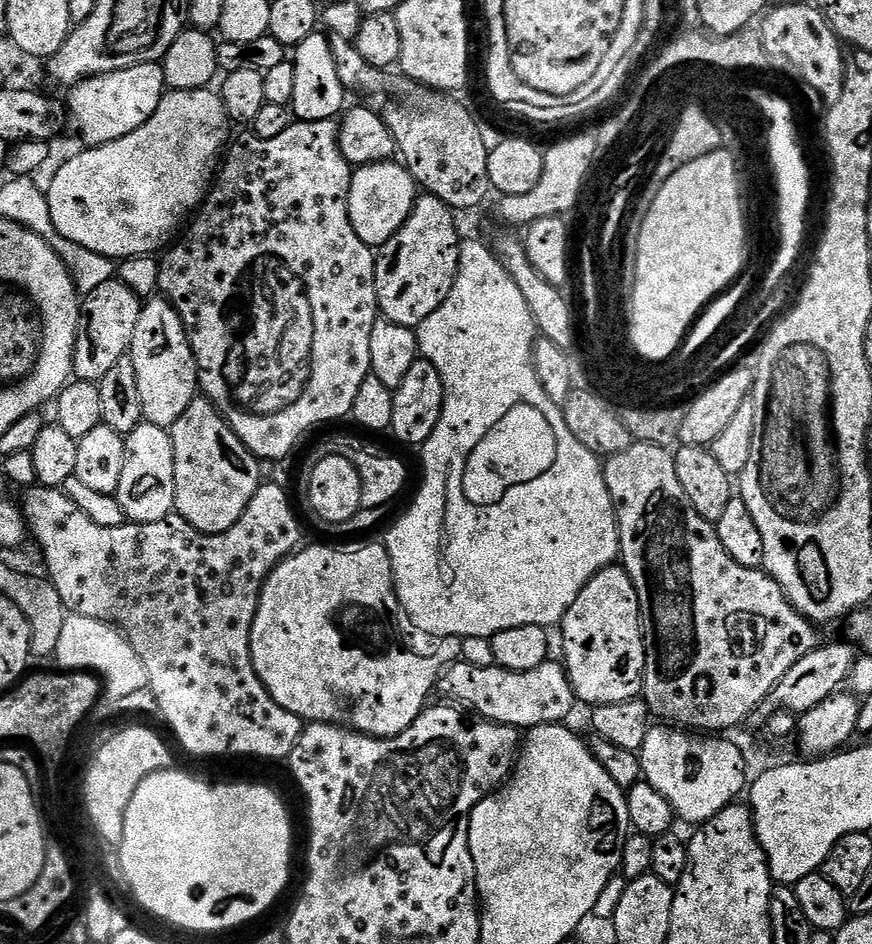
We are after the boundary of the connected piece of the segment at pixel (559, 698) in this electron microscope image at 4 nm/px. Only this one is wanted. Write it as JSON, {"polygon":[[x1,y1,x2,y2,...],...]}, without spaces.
{"polygon":[[545,662,529,672,468,668,458,673,452,684,458,695,468,696,472,704,480,704,484,711,481,713,491,714,499,723,510,724,521,730,534,728,537,724,559,724,567,721,567,716,571,714,572,707,577,707,578,701,572,693,572,683,568,680,563,663,552,663]]}

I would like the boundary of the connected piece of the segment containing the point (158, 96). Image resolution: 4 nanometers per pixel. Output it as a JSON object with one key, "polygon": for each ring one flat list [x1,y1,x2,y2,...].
{"polygon":[[159,63,139,64,126,70,104,72,101,76,92,76,71,85,66,112,72,115,75,135,83,139,87,147,97,148,118,138,126,138,126,134,134,134,138,126,156,113,165,91,163,67]]}

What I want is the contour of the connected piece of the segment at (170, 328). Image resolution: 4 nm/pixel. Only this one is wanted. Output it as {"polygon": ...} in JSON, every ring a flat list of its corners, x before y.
{"polygon":[[152,298,141,307,138,326,134,329,134,338,130,355,134,362,134,374,138,374,138,395,142,397,142,414,147,423,159,428,171,429,182,414,198,396,198,377,196,374,196,359,192,353,192,344,188,341,188,332,184,328,182,318,175,308,164,298]]}

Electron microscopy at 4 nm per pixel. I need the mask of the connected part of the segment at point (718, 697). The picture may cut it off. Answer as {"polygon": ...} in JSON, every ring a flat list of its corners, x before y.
{"polygon":[[633,442,622,454,614,454,603,461,604,481,612,504,616,507,616,525,620,535,620,555,622,566,634,582,634,590,640,603,640,625,644,628,644,690,642,699,653,717,661,716,661,721,684,730,695,730,700,734,724,734,727,728,736,728,751,717,752,711,772,693,772,687,779,682,798,662,798,658,806,658,818,646,816,640,817,625,807,620,784,596,784,592,767,572,758,568,743,568,726,554,722,542,718,538,713,521,702,518,698,510,694,510,686,498,686,490,682,490,682,482,678,482,676,457,667,448,658,445]]}

